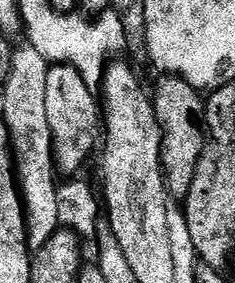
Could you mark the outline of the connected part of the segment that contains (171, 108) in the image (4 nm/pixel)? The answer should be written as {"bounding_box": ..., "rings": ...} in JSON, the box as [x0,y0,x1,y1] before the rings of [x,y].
{"bounding_box":[153,75,207,202],"rings":[[[163,75],[153,89],[153,104],[157,123],[163,132],[161,147],[161,167],[163,186],[167,188],[168,198],[186,202],[189,187],[193,187],[193,175],[197,175],[197,163],[203,154],[207,107],[205,97],[196,86],[185,83],[185,79],[174,75]]]}

